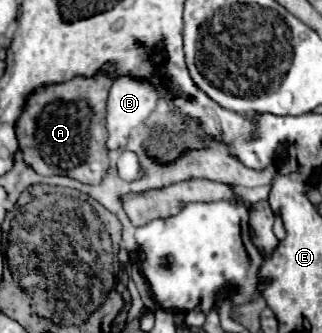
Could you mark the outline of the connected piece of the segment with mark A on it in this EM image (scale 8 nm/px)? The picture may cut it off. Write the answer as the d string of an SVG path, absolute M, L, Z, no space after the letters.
M97 75L93 79L77 77L77 79L71 79L69 83L49 85L35 91L27 99L25 111L21 113L17 121L19 147L29 167L33 167L39 175L67 175L81 183L91 183L91 185L99 183L109 169L109 157L105 147L105 99L111 85L113 85L113 79Z

